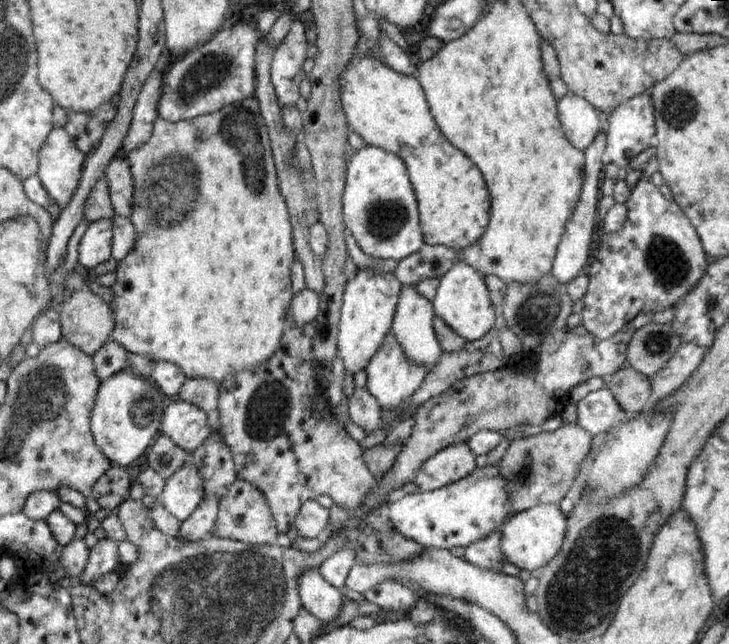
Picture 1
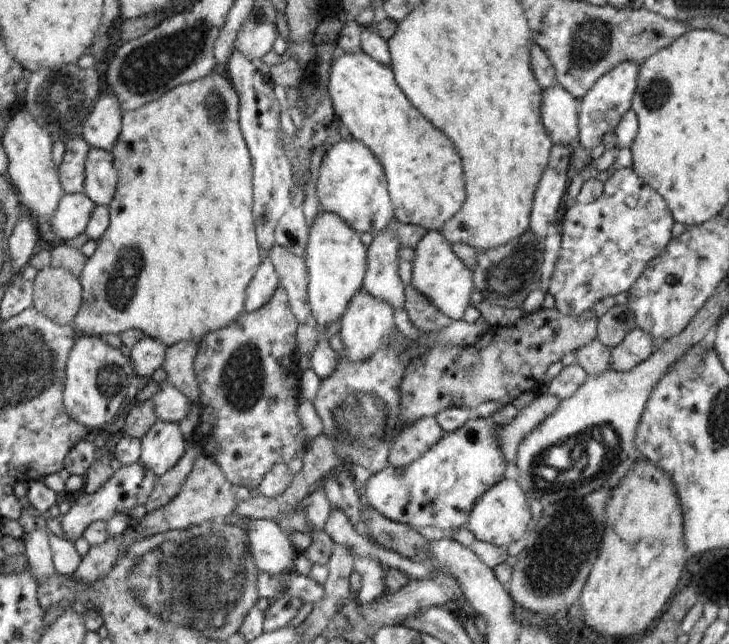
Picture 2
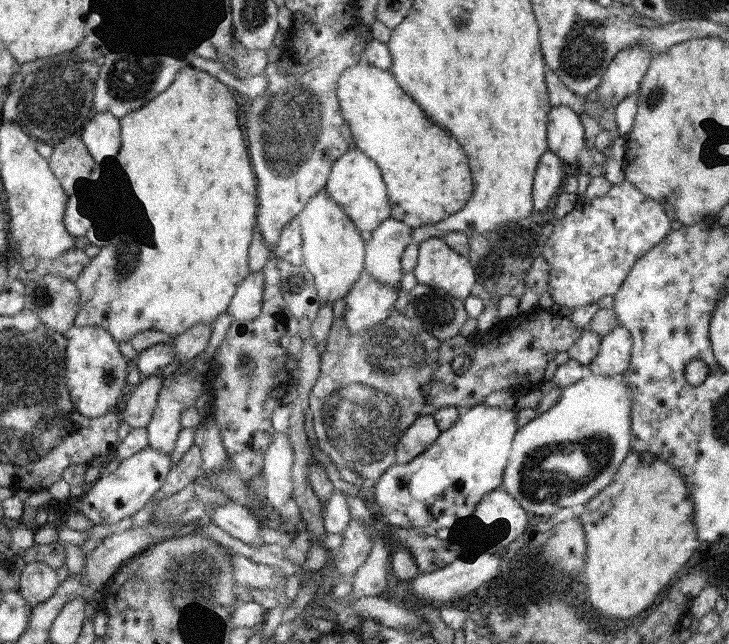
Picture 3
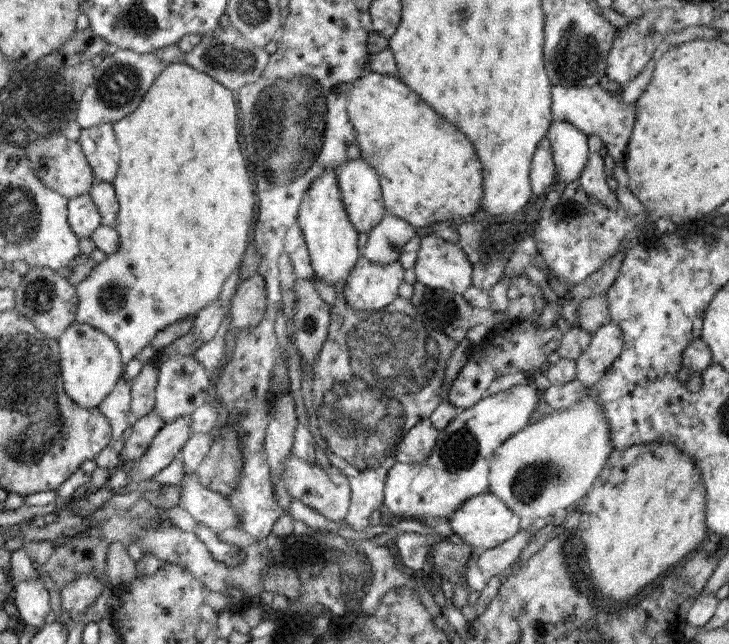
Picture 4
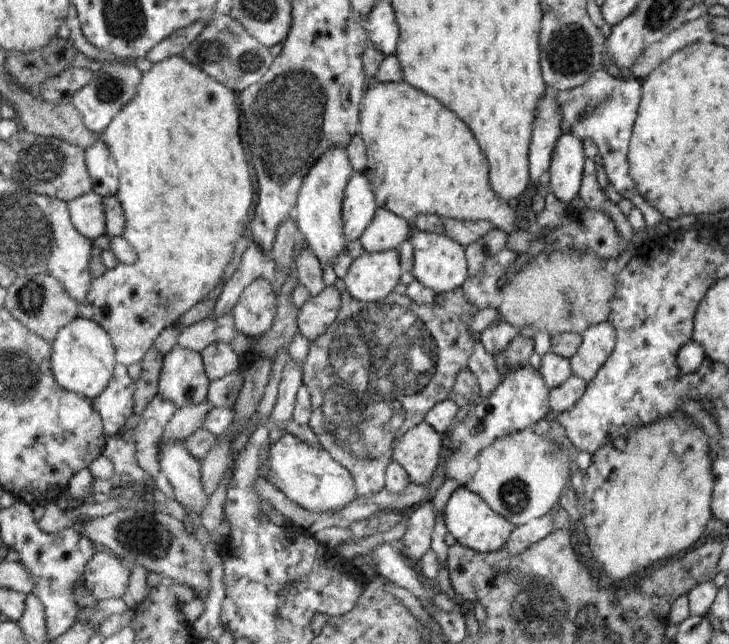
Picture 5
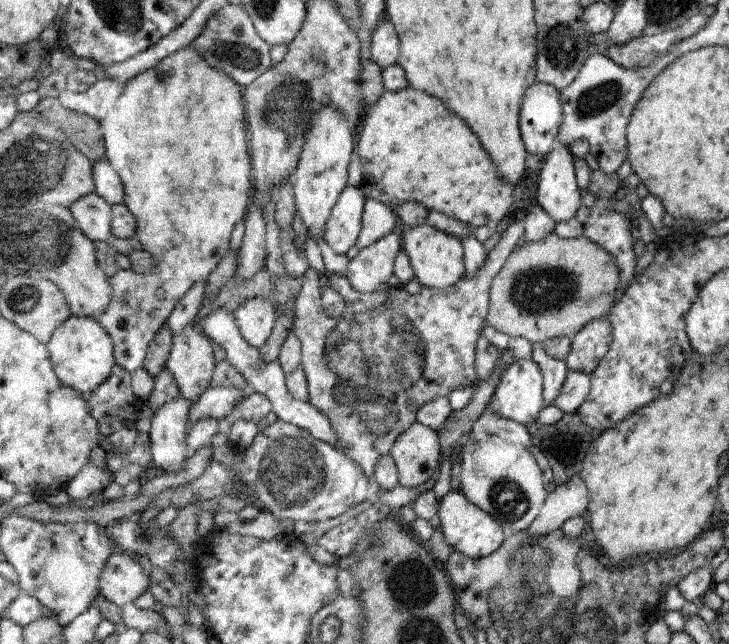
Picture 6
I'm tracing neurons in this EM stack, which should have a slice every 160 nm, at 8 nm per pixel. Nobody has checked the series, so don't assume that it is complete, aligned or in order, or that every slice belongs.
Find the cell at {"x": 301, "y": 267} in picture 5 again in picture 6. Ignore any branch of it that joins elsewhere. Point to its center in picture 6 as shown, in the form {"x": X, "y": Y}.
{"x": 369, "y": 372}

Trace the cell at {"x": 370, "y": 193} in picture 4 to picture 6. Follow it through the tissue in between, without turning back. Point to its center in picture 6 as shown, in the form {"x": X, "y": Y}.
{"x": 343, "y": 231}

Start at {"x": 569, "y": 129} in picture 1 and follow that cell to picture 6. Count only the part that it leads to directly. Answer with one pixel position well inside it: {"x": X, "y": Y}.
{"x": 557, "y": 191}

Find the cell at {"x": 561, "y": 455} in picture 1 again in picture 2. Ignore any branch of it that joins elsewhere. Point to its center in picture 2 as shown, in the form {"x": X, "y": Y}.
{"x": 545, "y": 405}

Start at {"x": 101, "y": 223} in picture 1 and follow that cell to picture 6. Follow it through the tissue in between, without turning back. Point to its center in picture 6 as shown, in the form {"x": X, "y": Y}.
{"x": 95, "y": 216}

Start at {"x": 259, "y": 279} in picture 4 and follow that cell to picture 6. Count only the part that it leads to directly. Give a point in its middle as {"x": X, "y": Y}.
{"x": 255, "y": 319}

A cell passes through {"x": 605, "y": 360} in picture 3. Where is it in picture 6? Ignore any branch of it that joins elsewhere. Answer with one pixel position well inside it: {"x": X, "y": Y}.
{"x": 588, "y": 347}

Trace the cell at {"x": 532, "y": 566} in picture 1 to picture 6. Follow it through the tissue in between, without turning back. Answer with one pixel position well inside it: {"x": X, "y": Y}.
{"x": 468, "y": 529}

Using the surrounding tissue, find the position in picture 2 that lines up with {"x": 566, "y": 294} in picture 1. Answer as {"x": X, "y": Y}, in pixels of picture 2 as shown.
{"x": 538, "y": 271}

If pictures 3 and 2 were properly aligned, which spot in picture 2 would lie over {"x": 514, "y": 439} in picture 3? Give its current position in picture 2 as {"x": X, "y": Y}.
{"x": 514, "y": 439}

